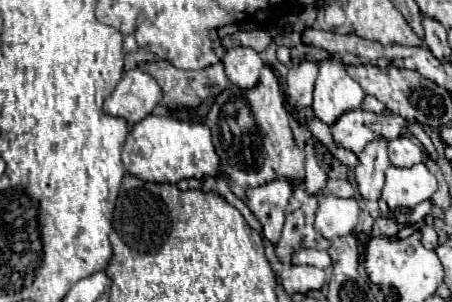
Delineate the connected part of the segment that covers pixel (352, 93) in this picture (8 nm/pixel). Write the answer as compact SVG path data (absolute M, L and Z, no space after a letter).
M330 57L320 63L314 85L314 117L326 125L334 125L342 113L360 109L364 95L360 83L346 75L344 63Z

